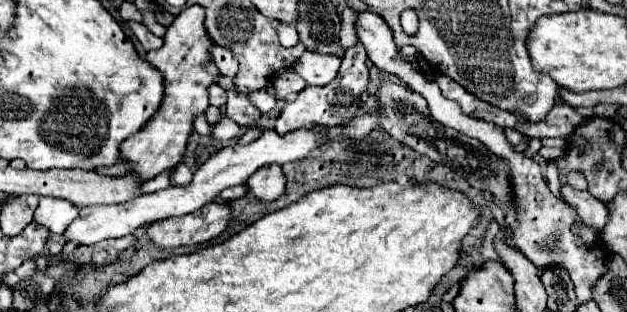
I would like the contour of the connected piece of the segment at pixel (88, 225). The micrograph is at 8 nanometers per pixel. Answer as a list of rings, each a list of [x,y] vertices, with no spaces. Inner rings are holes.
[[[372,109],[372,111],[366,111],[366,113],[360,113],[356,115],[354,119],[350,119],[348,123],[344,125],[338,125],[338,127],[320,127],[320,125],[314,125],[310,129],[298,129],[298,131],[290,131],[290,133],[284,133],[284,135],[278,135],[274,129],[268,129],[264,131],[254,143],[250,145],[230,145],[230,147],[222,147],[218,153],[214,153],[196,173],[194,173],[194,179],[190,185],[186,187],[176,187],[176,185],[170,185],[162,191],[156,191],[156,193],[148,193],[148,195],[140,195],[140,197],[134,197],[126,203],[120,203],[120,205],[108,205],[108,207],[82,207],[78,217],[72,221],[70,227],[66,227],[66,231],[62,233],[66,241],[76,241],[78,245],[88,245],[88,243],[100,243],[102,239],[110,239],[110,237],[122,237],[122,235],[130,235],[134,233],[136,229],[144,227],[144,225],[150,225],[154,221],[160,221],[160,219],[168,219],[168,217],[176,217],[176,215],[186,215],[186,213],[192,213],[200,207],[204,207],[206,203],[214,201],[216,195],[226,189],[226,187],[232,187],[232,185],[244,185],[248,181],[248,177],[264,167],[264,165],[272,165],[272,163],[290,163],[290,161],[300,161],[304,159],[310,151],[314,149],[320,149],[322,145],[330,143],[330,141],[336,141],[340,137],[348,137],[348,139],[362,139],[366,137],[370,131],[374,131],[380,123],[380,111],[378,109]]]

